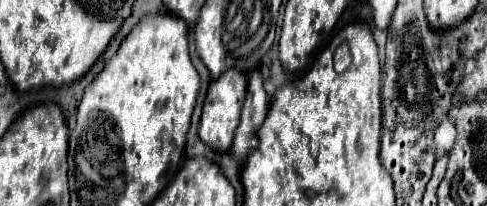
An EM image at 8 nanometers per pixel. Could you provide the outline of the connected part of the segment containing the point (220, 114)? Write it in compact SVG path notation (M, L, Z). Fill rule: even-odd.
M229 69L229 73L223 73L217 81L213 81L209 85L207 99L205 99L205 105L203 105L201 125L199 125L199 137L207 147L211 147L219 153L229 153L231 151L233 133L239 125L245 93L247 93L247 75L237 71L237 69Z

